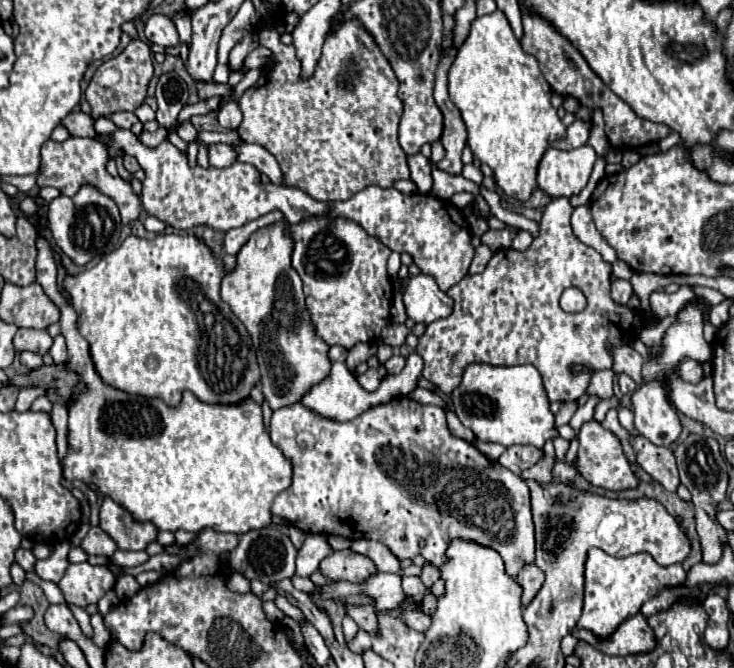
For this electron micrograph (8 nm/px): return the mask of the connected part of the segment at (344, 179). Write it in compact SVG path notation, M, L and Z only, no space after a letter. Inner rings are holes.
M356 19L338 25L336 31L326 37L322 57L308 81L300 79L300 65L294 47L284 45L274 27L260 31L260 45L274 53L276 65L262 71L252 89L242 95L240 111L244 119L238 133L242 141L258 143L276 157L286 187L296 187L316 201L336 203L350 199L354 193L370 185L388 189L400 179L410 179L406 153L402 153L402 147L398 145L398 121L402 117L402 101L396 95L398 79L386 57L378 51L376 41Z

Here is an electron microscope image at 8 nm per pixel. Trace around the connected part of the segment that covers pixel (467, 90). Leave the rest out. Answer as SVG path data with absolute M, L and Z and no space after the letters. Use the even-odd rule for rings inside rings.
M494 11L492 15L478 17L472 23L472 31L464 45L458 49L458 55L448 73L450 99L460 109L462 119L468 129L468 147L480 163L486 163L496 179L496 185L518 201L530 199L532 191L538 187L538 163L546 149L566 137L566 127L556 115L556 109L550 103L552 89L548 81L542 77L538 61L524 53L520 41L514 37L510 23L506 21L502 11Z

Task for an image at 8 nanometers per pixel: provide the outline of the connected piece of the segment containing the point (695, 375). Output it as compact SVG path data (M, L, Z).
M692 359L682 361L680 367L678 367L678 371L680 371L680 377L684 381L688 381L688 383L698 383L702 379L702 365L696 363L696 361L692 361Z

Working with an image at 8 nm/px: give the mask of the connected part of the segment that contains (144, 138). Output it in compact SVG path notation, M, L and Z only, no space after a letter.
M160 127L160 129L154 131L154 133L150 133L150 131L140 133L140 135L138 135L138 141L140 141L142 145L146 145L146 147L158 147L166 137L168 137L168 130Z

